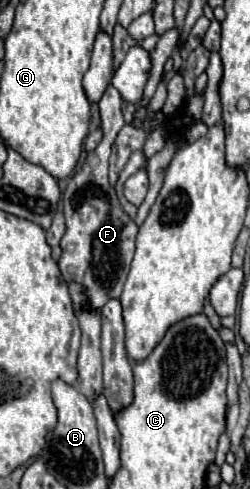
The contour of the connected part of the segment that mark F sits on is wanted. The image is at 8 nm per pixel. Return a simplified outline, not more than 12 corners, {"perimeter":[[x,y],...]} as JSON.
{"perimeter":[[121,95],[99,101],[103,141],[63,193],[59,269],[99,311],[121,295],[135,221],[107,179],[125,125]]}

